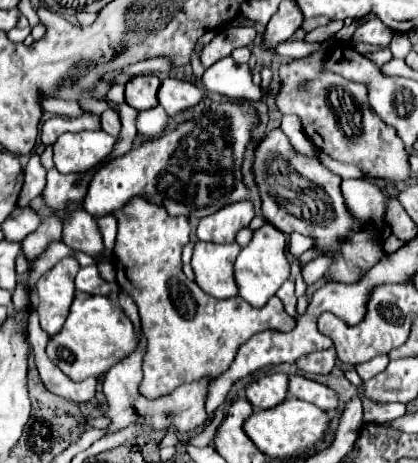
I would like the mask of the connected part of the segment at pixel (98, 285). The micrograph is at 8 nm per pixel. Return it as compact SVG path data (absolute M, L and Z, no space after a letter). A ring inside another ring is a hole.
M89 265L89 267L81 267L79 273L75 275L75 289L91 295L109 295L111 291L117 289L117 285L105 283L97 273L97 265Z

